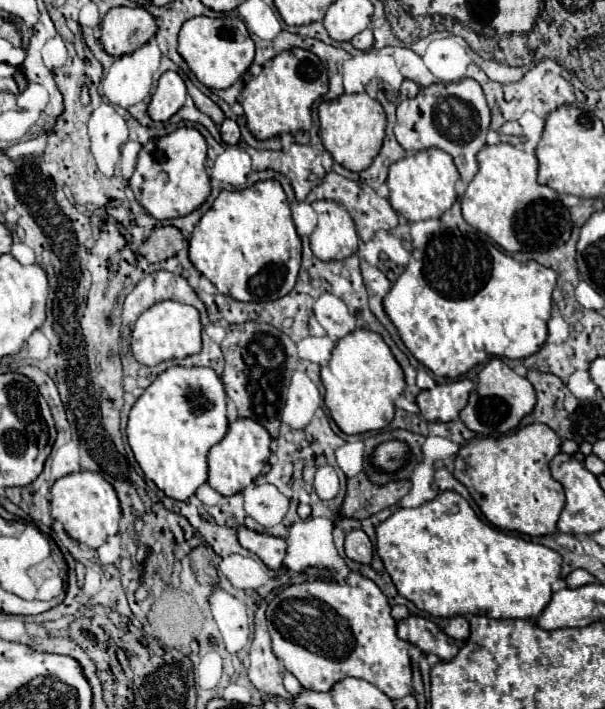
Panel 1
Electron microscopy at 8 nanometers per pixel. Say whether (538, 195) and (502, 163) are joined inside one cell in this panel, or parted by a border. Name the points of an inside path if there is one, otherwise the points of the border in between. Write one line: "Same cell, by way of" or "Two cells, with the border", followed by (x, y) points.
Same cell, by way of (525, 187), (514, 166)

